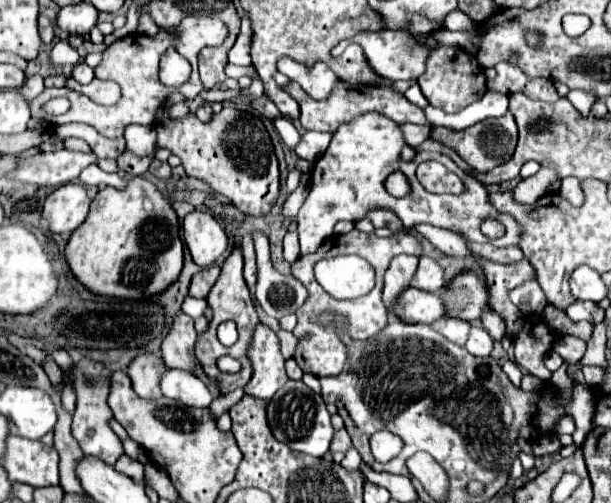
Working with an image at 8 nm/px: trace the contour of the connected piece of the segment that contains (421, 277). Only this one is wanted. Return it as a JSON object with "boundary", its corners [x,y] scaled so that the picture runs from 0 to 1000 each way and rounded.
{"boundary":[[[689,509],[686,533],[673,557],[673,569],[696,577],[696,581],[715,581],[728,569],[728,537],[718,529],[715,517],[702,509]]]}

